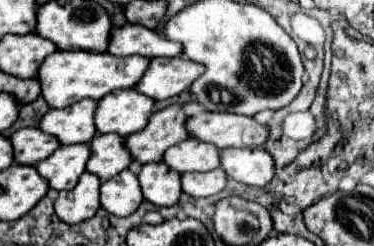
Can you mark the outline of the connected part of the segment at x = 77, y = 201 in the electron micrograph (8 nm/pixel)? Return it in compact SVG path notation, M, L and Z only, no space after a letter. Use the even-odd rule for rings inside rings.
M83 173L71 191L61 191L55 199L55 213L63 223L75 225L87 221L99 209L99 185L95 175Z

